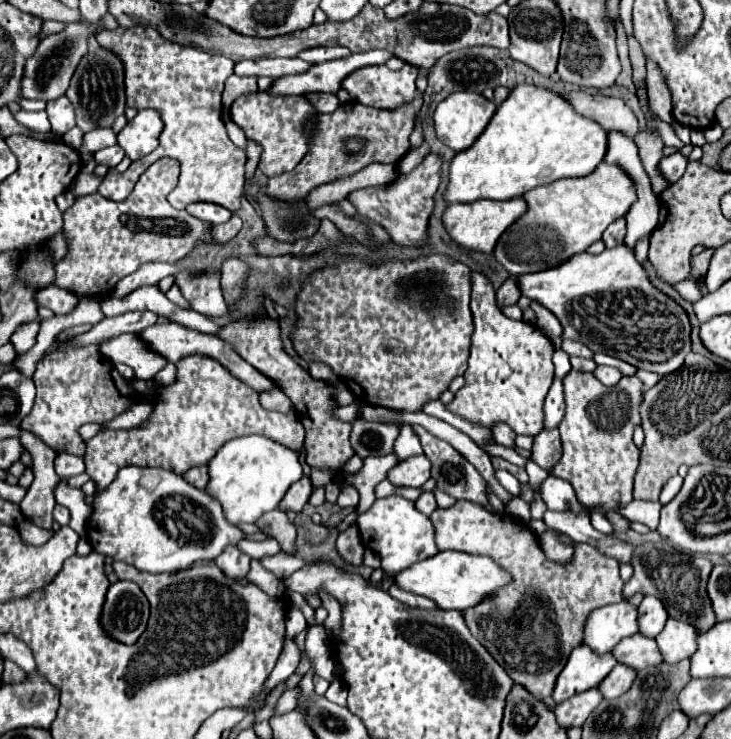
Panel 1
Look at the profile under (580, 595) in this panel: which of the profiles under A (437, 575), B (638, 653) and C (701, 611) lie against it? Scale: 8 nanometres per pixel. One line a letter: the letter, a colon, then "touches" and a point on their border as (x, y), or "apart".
A: touches (489, 558)
B: apart
C: touches (621, 590)

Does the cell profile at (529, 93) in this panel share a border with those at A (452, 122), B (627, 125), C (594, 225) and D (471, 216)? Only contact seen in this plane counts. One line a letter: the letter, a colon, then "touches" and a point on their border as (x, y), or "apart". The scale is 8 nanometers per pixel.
A: touches (481, 133)
B: touches (584, 114)
C: touches (564, 177)
D: touches (485, 198)

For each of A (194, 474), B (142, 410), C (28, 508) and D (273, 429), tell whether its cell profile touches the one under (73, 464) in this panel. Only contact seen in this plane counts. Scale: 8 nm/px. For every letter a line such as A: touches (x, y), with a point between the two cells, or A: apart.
A: apart
B: apart
C: touches (54, 466)
D: touches (84, 463)

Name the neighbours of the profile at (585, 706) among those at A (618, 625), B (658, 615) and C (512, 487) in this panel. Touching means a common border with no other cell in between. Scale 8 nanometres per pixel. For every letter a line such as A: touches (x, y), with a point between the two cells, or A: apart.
A: apart
B: apart
C: apart

